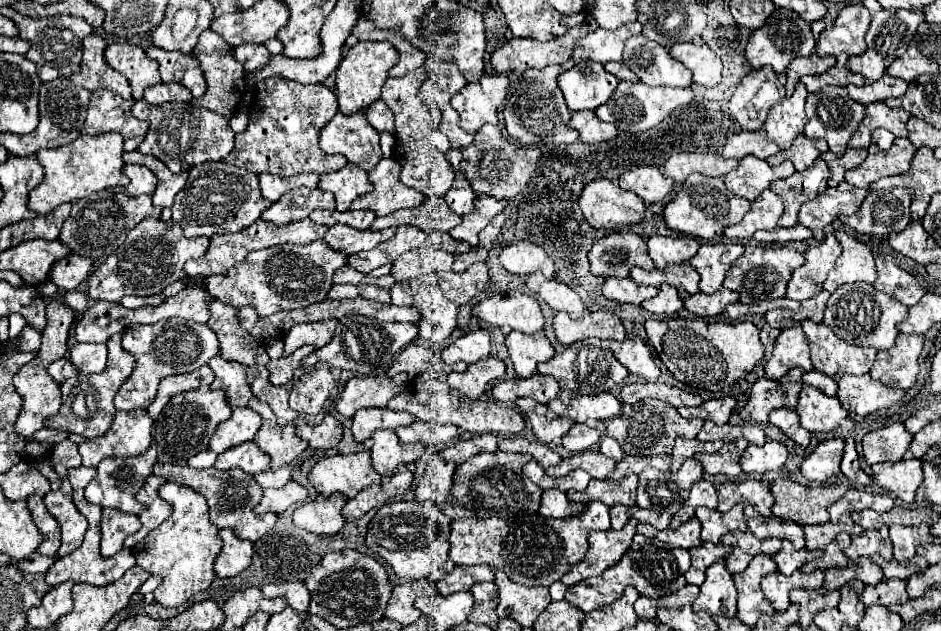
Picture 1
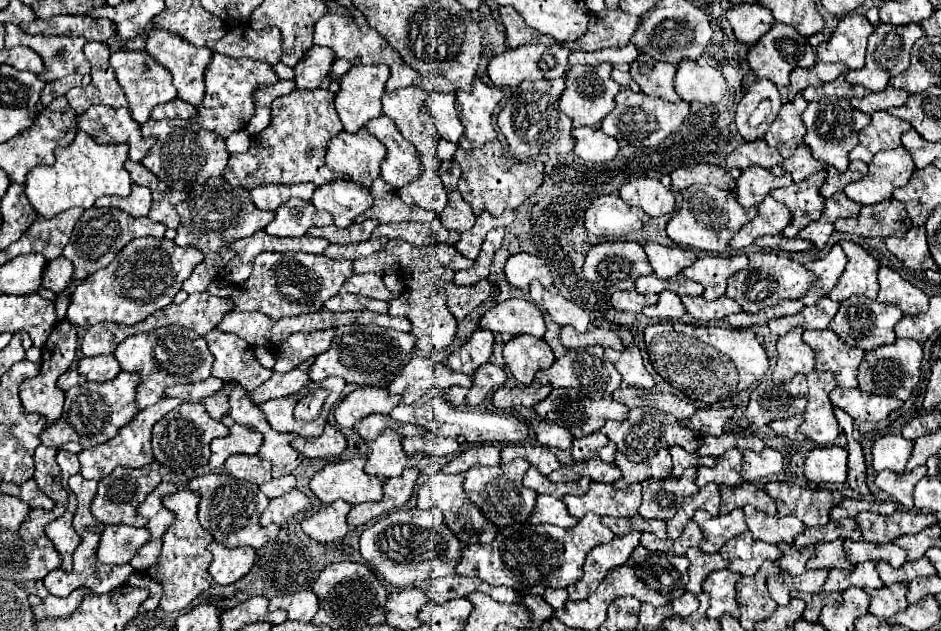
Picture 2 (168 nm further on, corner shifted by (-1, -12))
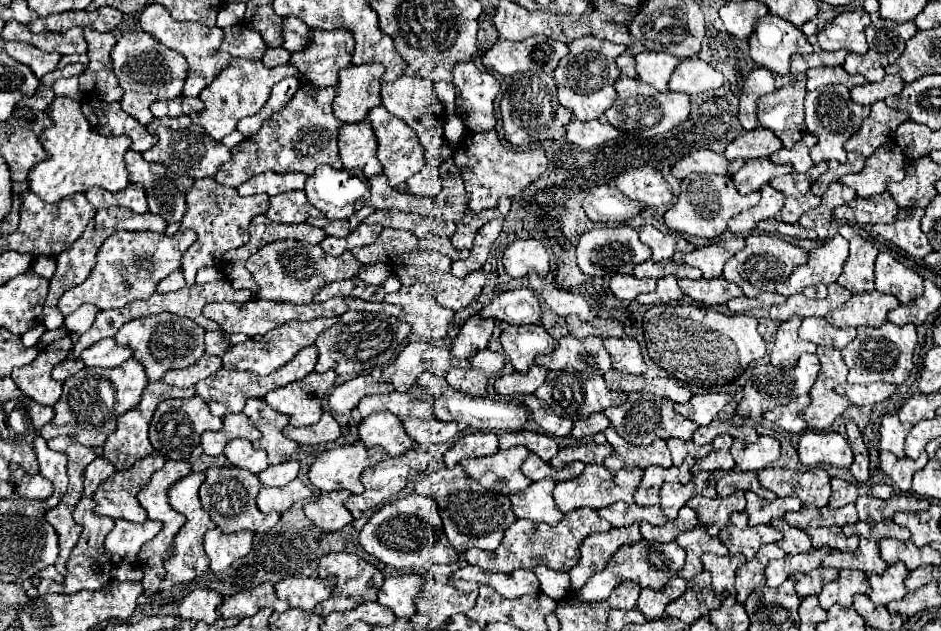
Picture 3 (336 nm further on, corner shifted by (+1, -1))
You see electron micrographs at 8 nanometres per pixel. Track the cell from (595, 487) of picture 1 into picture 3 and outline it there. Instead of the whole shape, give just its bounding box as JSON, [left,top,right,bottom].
[555,465,643,513]

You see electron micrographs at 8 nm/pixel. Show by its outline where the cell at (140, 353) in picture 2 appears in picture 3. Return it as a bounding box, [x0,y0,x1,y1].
[115,313,205,381]

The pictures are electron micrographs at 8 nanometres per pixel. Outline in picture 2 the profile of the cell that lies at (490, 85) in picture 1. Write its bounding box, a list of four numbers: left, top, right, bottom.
[457,80,503,148]

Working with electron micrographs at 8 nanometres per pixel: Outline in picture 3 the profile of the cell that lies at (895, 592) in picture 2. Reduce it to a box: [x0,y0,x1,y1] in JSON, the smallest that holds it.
[867,563,909,605]

